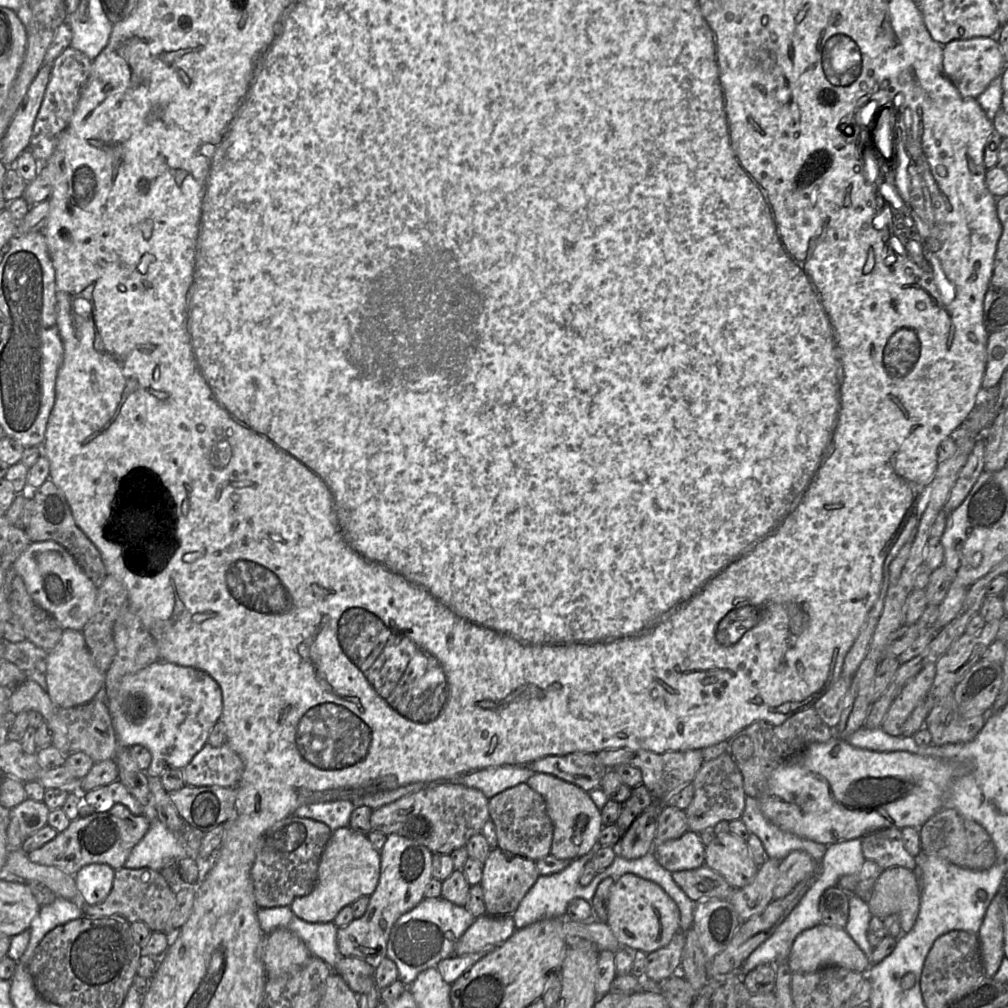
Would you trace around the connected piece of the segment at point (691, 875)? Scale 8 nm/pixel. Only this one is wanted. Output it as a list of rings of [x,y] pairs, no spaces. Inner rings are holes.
[[[705,865],[693,870],[672,872],[672,878],[694,903],[710,898],[727,899],[735,889]]]

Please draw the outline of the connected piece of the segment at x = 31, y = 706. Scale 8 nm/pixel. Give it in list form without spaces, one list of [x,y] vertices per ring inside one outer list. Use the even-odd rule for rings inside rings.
[[[28,677],[11,692],[9,699],[9,712],[11,711],[11,714],[36,711],[46,721],[57,713],[57,709],[47,691]]]

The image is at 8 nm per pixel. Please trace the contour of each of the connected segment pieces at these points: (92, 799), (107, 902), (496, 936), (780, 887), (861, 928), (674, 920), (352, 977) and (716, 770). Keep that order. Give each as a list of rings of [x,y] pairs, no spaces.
[[[118,779],[108,785],[81,793],[78,814],[79,817],[85,817],[94,813],[107,812],[117,803],[125,805],[133,815],[143,814],[140,803]]]
[[[121,867],[115,870],[112,888],[108,897],[99,904],[85,905],[82,911],[84,916],[91,918],[121,917],[129,923],[144,922],[152,932],[166,932],[175,904],[175,894],[159,871],[151,868],[131,869]]]
[[[512,915],[475,918],[473,924],[460,937],[455,946],[455,956],[464,956],[483,950],[488,945],[501,945],[516,928]]]
[[[801,850],[792,851],[780,860],[774,899],[788,895],[799,882],[816,871],[818,863],[808,853]]]
[[[853,892],[846,893],[849,899],[849,916],[845,930],[871,961],[873,948],[867,939],[867,930],[873,915],[866,901]]]
[[[626,873],[610,888],[606,924],[624,948],[648,954],[668,945],[680,931],[680,912],[677,904],[659,885]]]
[[[341,957],[335,971],[356,994],[368,993],[375,986],[375,968],[370,963],[355,957]]]
[[[723,753],[714,760],[704,762],[692,785],[694,797],[688,808],[684,810],[689,830],[699,833],[705,829],[713,828],[720,821],[741,819],[747,795],[743,787],[743,776],[728,753]]]

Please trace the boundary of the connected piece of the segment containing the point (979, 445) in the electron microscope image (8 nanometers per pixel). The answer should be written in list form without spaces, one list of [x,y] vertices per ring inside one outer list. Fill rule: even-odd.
[[[980,436],[976,439],[967,462],[961,468],[948,500],[943,507],[946,514],[951,513],[964,501],[980,474],[984,471],[985,450],[985,438]]]

